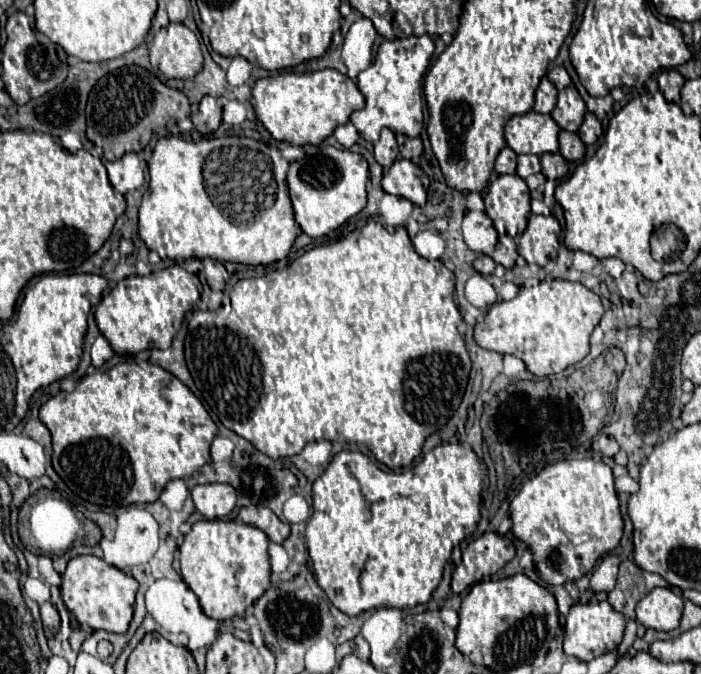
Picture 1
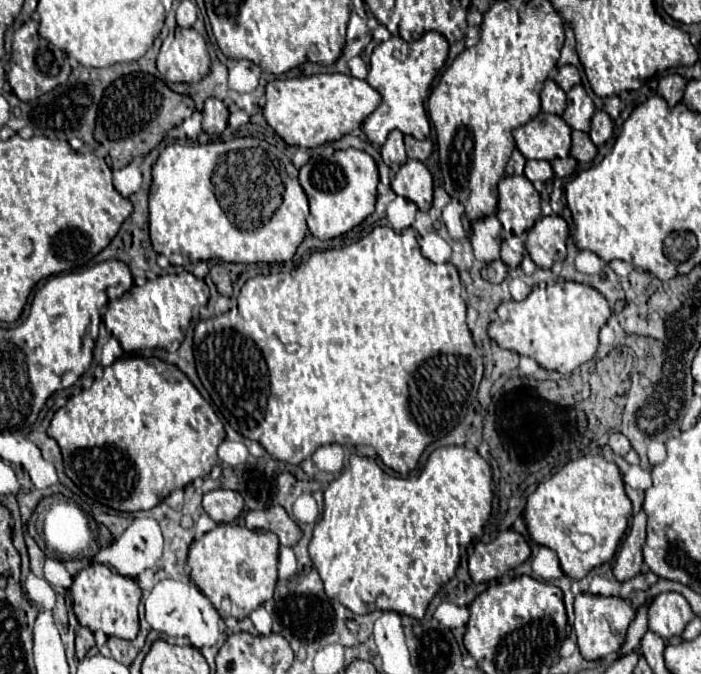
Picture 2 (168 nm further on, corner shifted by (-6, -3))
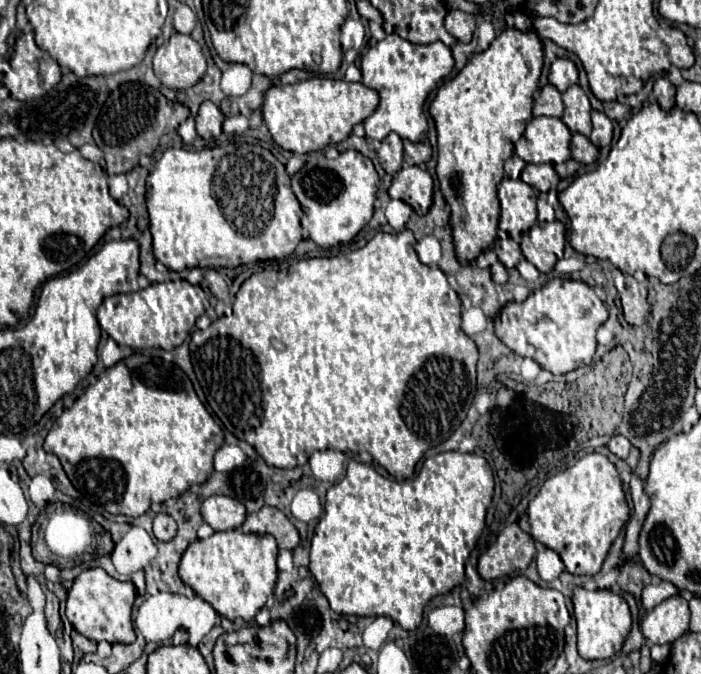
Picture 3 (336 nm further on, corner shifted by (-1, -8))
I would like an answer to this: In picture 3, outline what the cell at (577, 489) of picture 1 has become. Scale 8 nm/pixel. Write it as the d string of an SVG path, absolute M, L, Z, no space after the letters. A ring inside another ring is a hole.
M586 454L572 468L548 478L528 506L530 534L560 554L570 574L596 574L610 544L628 522L630 508L616 466L604 454Z

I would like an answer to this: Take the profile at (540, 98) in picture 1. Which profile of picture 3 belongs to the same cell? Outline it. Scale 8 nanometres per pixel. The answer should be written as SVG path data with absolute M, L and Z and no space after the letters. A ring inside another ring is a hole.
M546 84L534 102L532 114L534 116L556 116L556 118L560 118L562 112L564 112L564 106L562 106L562 98L560 98L558 88L552 88L552 84Z

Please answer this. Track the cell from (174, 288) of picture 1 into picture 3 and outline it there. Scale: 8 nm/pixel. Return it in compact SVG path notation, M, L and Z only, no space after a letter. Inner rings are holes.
M180 279L150 284L148 288L130 294L108 296L98 308L98 322L118 346L174 350L186 340L196 318L205 313L209 306L208 297L199 285Z

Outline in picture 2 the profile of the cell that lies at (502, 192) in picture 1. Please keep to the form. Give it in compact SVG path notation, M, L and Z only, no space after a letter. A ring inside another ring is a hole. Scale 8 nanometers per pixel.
M525 175L503 177L499 181L499 203L497 203L497 219L501 221L503 229L525 239L527 231L539 217L541 217L539 193L531 185L531 181Z

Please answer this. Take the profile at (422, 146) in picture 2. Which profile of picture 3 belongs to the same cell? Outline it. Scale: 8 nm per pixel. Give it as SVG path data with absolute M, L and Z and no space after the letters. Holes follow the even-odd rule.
M410 140L404 142L404 162L406 164L420 166L420 164L426 164L430 158L432 158L430 144L424 144L424 142L416 144L416 142L410 142Z

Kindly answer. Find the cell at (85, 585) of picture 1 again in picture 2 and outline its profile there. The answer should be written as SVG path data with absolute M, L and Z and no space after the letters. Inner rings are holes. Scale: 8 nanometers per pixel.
M91 565L81 569L71 585L73 595L73 611L81 625L91 631L103 631L109 637L135 639L139 631L137 607L141 601L141 589L133 579L121 577L119 573L109 571L105 565Z

